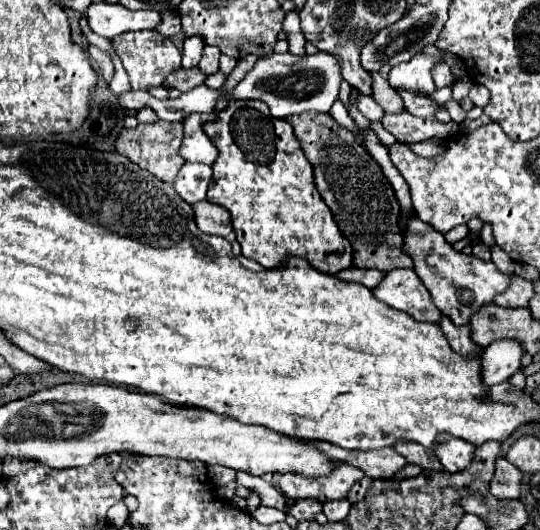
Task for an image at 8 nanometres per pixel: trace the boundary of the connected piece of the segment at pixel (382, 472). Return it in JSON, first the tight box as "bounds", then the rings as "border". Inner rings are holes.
{"bounds":[311,442,407,478],"border":[[[311,442],[311,446],[319,446],[323,454],[331,454],[331,458],[335,460],[361,468],[369,478],[391,478],[399,468],[407,464],[407,460],[391,448],[371,452],[345,452],[341,446],[333,446],[327,442]]]}

